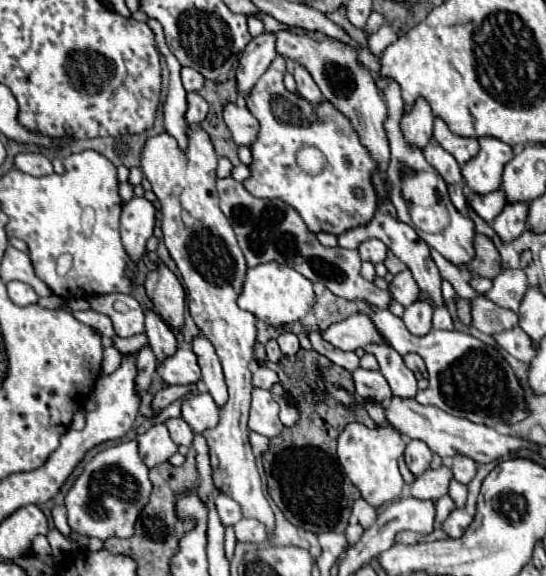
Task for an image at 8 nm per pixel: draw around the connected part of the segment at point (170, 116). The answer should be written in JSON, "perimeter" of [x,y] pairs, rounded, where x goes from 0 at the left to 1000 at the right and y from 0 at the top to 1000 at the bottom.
{"perimeter":[[[271,31],[267,38],[275,45],[275,52],[282,56],[282,73],[289,90],[300,97],[308,122],[311,122],[311,153],[308,153],[308,167],[300,177],[300,226],[322,240],[326,257],[333,264],[341,264],[344,257],[344,229],[348,229],[348,215],[341,212],[341,191],[344,191],[344,174],[341,174],[341,156],[330,142],[330,108],[322,104],[322,97],[308,87],[304,69],[300,69],[300,52],[293,45],[289,35]]]}

